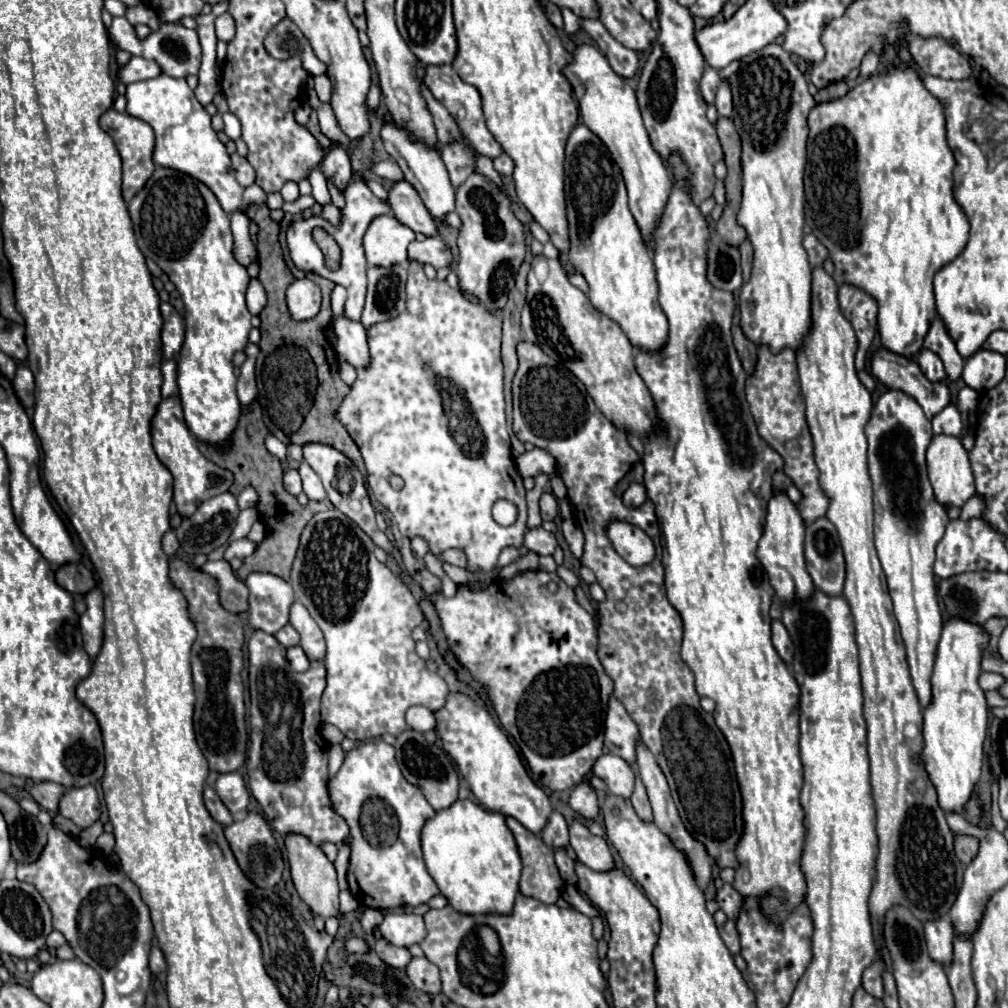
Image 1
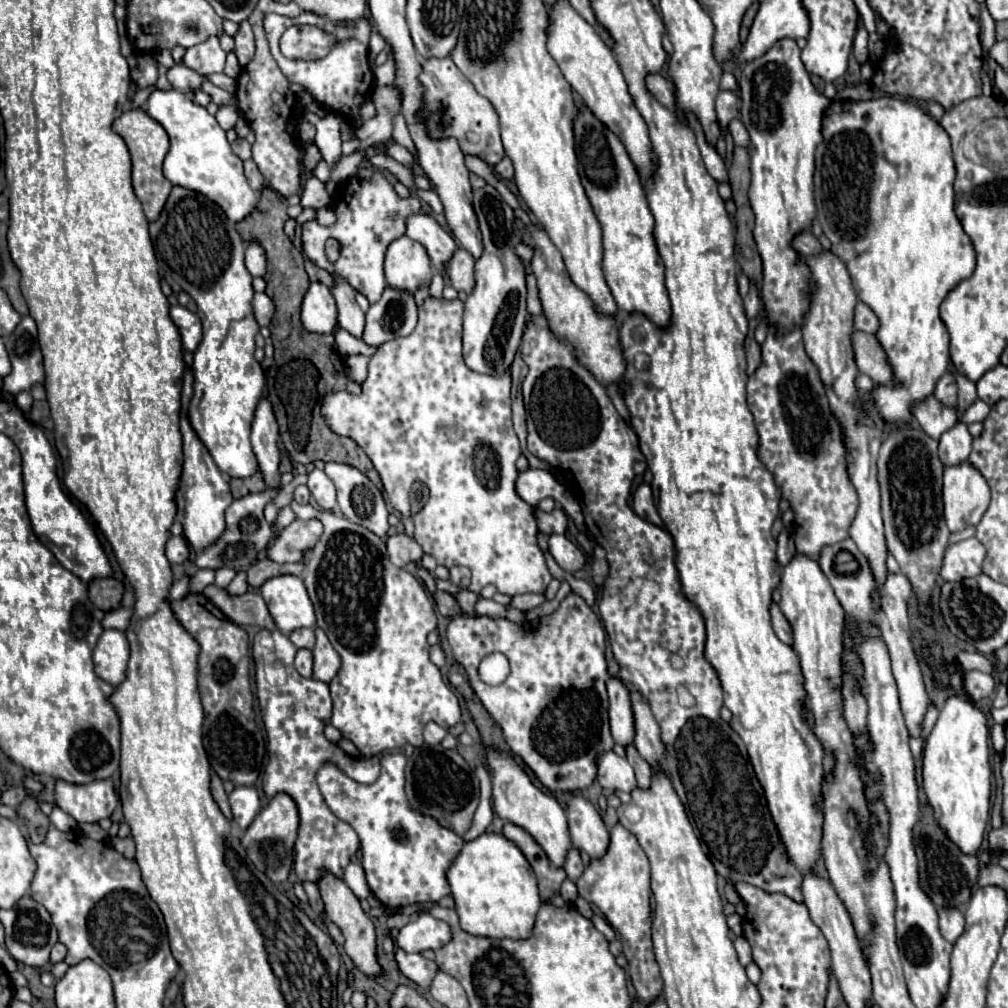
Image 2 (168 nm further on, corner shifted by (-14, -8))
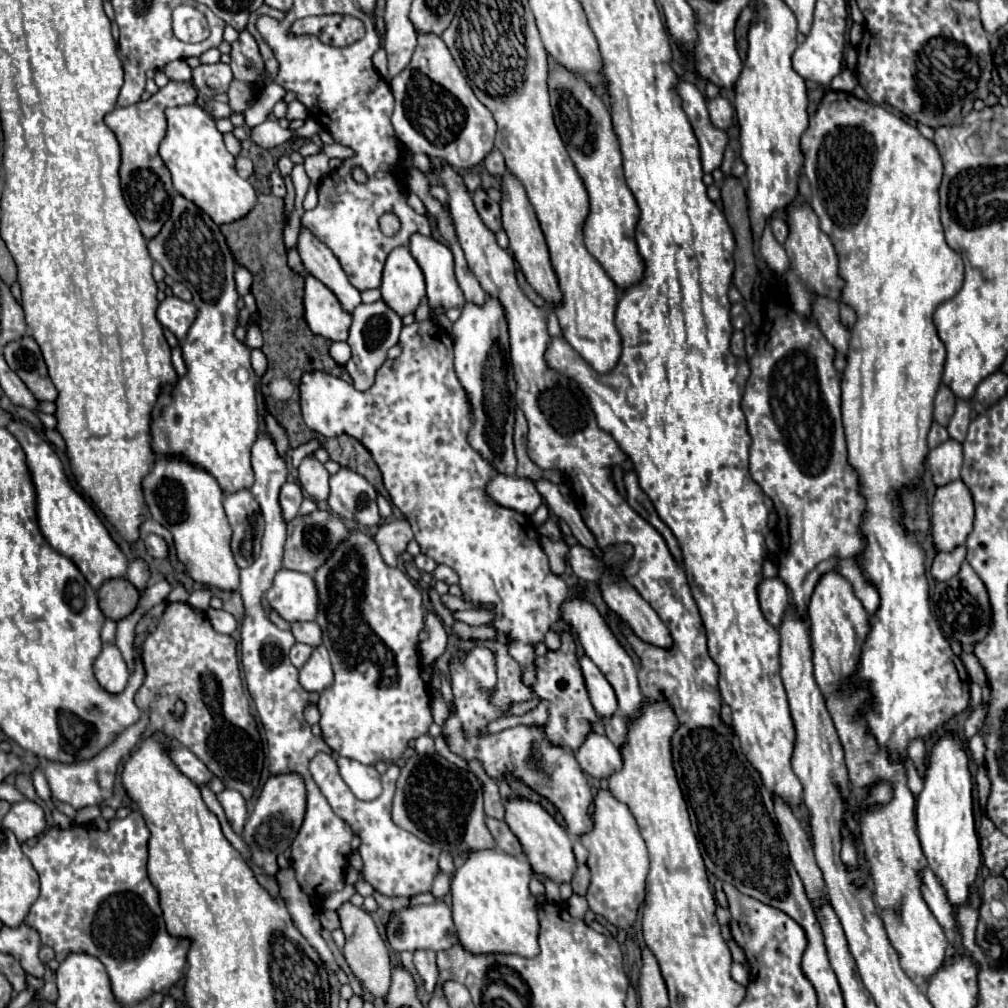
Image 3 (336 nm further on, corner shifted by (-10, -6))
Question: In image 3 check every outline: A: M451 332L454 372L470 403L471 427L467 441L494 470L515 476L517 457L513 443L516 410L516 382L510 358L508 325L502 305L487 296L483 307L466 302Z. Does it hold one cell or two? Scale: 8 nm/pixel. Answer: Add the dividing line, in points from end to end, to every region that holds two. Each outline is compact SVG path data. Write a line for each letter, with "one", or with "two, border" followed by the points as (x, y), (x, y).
A: one

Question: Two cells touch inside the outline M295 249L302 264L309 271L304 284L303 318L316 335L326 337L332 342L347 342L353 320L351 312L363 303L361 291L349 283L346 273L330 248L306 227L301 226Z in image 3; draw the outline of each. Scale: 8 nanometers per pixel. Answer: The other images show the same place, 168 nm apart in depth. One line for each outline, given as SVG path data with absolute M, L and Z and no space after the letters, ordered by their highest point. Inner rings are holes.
M301 226L295 249L309 274L334 292L345 311L352 312L363 303L361 291L349 283L334 253L306 227Z
M310 274L304 284L303 318L316 335L332 342L347 342L353 320L351 312L343 309L329 287Z

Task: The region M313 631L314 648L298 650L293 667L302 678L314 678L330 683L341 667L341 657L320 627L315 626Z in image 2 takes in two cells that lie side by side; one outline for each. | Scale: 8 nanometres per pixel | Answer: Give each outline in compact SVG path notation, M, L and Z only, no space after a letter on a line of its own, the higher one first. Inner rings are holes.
M315 626L313 631L315 636L314 648L311 649L313 653L313 678L330 683L341 667L341 657L320 627Z
M300 649L295 655L293 667L302 678L313 678L313 653L308 649Z

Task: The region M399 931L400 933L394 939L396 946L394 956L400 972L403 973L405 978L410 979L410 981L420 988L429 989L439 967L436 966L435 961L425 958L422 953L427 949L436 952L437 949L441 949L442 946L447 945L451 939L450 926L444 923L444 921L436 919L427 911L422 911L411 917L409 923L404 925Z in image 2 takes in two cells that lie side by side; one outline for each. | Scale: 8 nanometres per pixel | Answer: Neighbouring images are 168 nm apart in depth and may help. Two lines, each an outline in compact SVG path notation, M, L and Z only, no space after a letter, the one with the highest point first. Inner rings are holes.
M427 911L411 917L409 923L399 931L394 939L395 946L406 953L422 954L427 949L436 952L451 939L450 926Z
M396 948L394 956L400 972L420 988L429 989L435 974L439 970L435 961L425 958L420 953L406 953Z

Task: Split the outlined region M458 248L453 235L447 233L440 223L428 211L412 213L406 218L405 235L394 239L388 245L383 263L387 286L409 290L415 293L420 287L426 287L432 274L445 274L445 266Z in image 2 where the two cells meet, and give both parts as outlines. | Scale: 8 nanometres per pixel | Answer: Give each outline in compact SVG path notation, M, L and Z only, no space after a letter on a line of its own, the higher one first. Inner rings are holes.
M428 211L412 213L406 218L405 235L419 241L430 256L431 266L439 274L445 274L445 266L458 248L453 235L447 233Z
M402 235L390 242L386 250L383 268L387 286L409 290L413 294L420 287L426 287L431 281L432 274L435 273L424 245L415 239L410 239L407 235Z

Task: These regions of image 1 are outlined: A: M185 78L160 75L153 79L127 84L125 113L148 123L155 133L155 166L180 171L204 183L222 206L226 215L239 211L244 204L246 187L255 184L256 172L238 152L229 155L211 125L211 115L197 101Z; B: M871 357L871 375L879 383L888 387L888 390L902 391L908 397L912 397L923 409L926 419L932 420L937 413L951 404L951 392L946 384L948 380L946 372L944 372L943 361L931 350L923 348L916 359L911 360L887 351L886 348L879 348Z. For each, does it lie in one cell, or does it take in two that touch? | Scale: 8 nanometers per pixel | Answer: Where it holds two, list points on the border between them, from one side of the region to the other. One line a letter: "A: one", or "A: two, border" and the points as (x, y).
A: two, border (231, 155), (230, 164), (235, 179), (244, 188)
B: two, border (916, 359), (915, 361), (919, 369), (929, 380), (933, 382), (943, 381), (945, 383)

